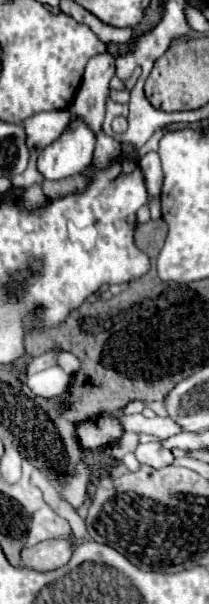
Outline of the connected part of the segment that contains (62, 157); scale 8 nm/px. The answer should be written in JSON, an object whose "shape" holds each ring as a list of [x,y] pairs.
{"shape":[[[74,118],[72,130],[64,132],[56,142],[46,146],[38,156],[38,172],[46,180],[62,180],[78,174],[90,164],[94,150],[94,134]]]}

